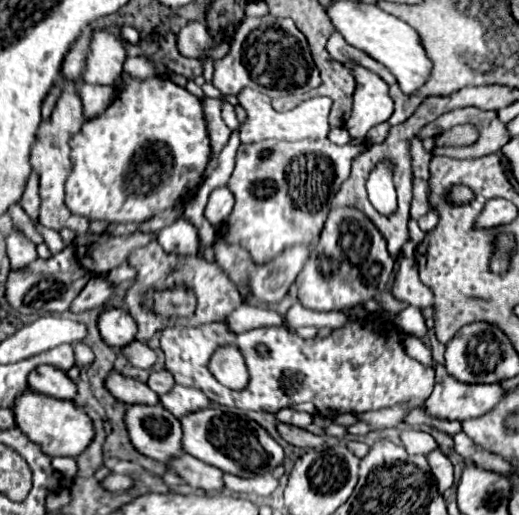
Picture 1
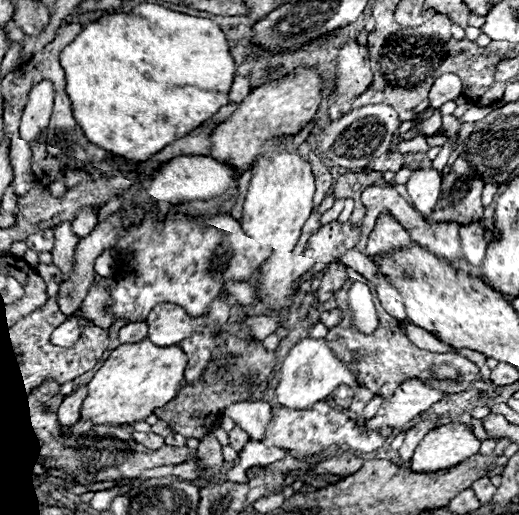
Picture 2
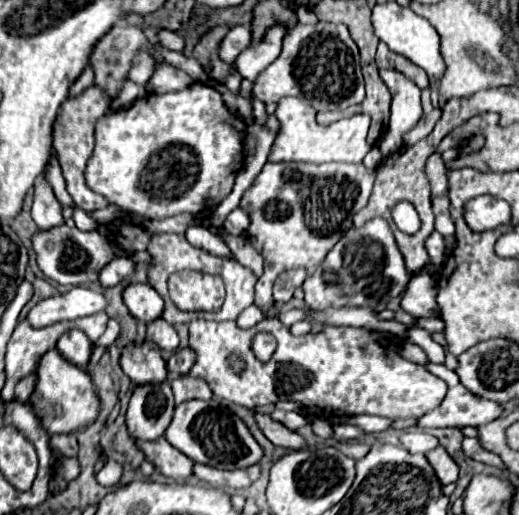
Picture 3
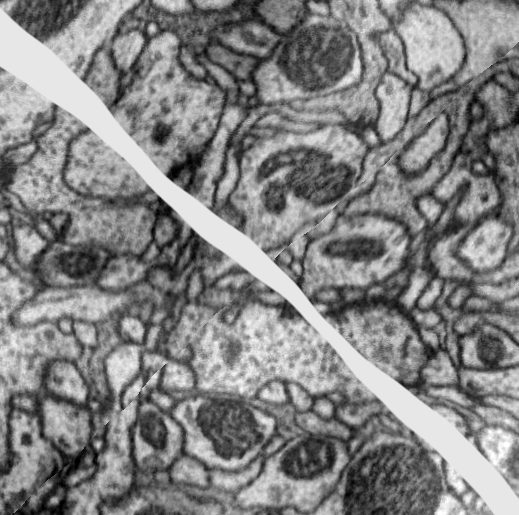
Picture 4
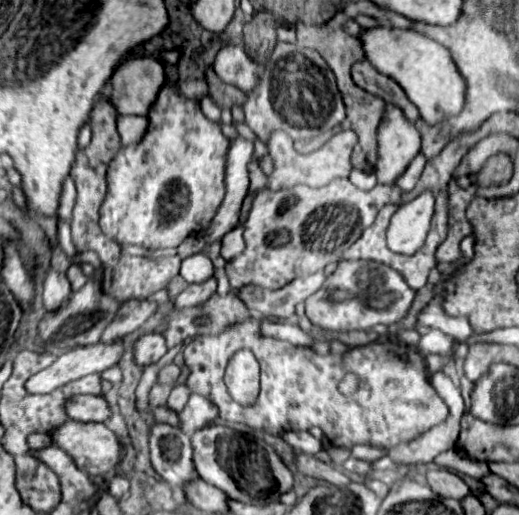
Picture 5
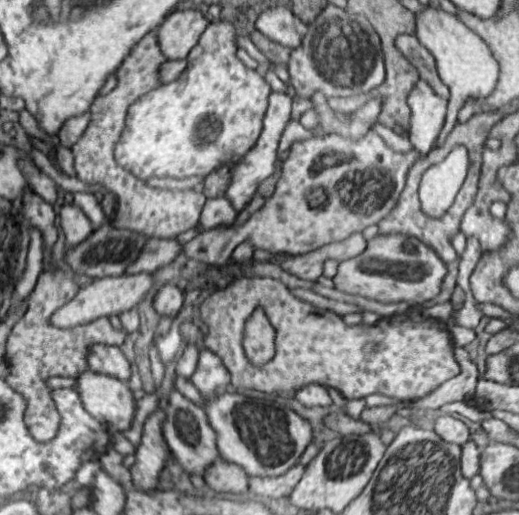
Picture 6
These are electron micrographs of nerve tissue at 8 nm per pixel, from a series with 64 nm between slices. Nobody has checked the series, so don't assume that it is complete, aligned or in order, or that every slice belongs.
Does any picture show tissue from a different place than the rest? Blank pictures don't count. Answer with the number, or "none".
2

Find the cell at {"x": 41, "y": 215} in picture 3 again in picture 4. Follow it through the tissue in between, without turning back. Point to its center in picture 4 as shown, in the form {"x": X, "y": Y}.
{"x": 30, "y": 245}

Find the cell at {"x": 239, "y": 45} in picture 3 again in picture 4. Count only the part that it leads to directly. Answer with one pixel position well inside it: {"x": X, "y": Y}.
{"x": 254, "y": 39}

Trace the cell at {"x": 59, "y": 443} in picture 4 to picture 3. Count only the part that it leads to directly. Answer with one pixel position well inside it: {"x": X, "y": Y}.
{"x": 67, "y": 402}

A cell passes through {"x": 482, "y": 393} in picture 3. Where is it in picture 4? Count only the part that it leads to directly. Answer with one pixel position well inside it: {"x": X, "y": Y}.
{"x": 489, "y": 349}

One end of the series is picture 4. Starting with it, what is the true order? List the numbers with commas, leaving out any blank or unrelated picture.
4, 6, 5, 1, 3

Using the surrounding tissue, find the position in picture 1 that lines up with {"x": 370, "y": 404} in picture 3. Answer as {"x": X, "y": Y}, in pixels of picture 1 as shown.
{"x": 371, "y": 401}

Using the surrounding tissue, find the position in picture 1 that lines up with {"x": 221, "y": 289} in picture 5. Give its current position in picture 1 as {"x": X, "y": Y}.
{"x": 202, "y": 262}

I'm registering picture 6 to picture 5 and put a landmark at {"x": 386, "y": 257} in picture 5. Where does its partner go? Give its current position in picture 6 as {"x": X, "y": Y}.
{"x": 417, "y": 225}

